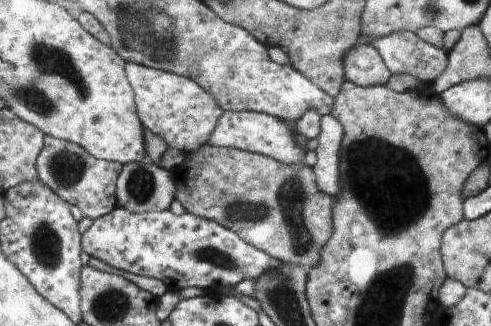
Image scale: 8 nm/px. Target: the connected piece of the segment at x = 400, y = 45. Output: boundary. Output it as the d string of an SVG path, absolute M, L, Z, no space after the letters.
M410 31L393 32L372 43L380 53L389 73L404 73L420 79L430 87L448 65L447 53L434 45L426 44Z

